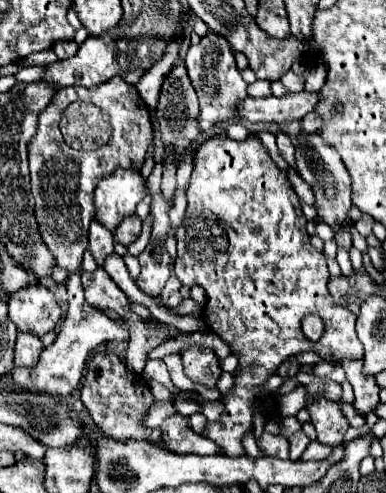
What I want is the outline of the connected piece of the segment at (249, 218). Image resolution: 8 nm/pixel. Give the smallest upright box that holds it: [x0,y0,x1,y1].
[174,134,364,458]

